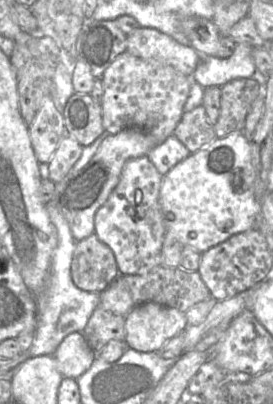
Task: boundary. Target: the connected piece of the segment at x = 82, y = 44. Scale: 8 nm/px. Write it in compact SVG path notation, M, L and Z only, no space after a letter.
M86 19L76 40L76 61L85 62L92 75L101 79L115 58L127 51L126 46L127 34L114 20Z

